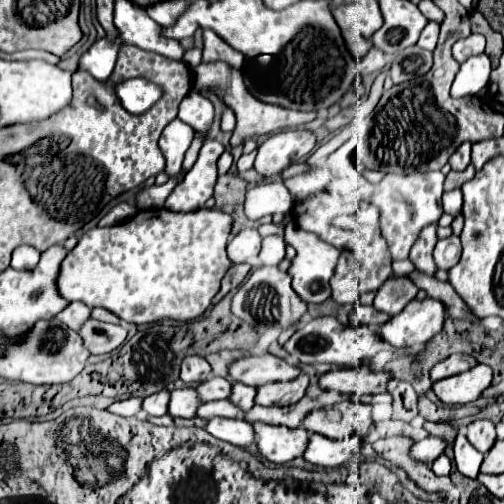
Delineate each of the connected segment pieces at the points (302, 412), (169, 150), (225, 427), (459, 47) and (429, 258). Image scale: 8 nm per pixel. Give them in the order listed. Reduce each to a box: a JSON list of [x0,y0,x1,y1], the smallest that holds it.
[[245,397,321,429],[159,119,195,177],[205,417,255,447],[453,35,485,63],[409,223,439,275]]

